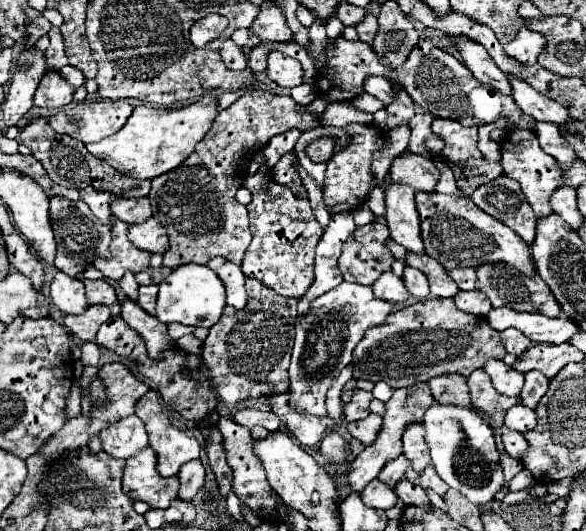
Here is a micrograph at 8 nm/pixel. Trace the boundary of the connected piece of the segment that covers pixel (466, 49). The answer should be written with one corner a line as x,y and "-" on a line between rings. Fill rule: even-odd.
457,36
459,38
459,54
465,62
465,66
473,72
473,76
483,82
489,84
493,88
497,88
499,92
511,96
511,82
507,82
507,74
501,72
495,62
491,62
491,56
487,54
487,50
483,50
483,46
479,46
477,42
467,40
465,36

